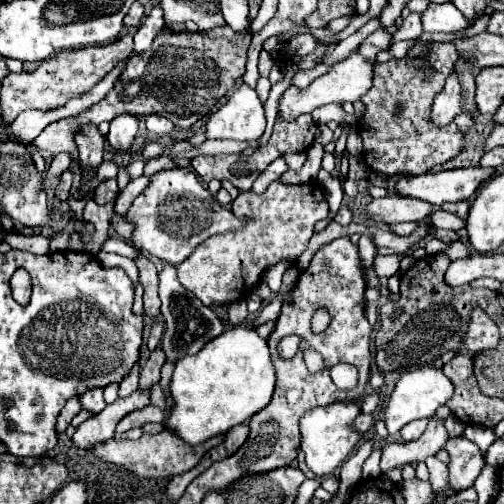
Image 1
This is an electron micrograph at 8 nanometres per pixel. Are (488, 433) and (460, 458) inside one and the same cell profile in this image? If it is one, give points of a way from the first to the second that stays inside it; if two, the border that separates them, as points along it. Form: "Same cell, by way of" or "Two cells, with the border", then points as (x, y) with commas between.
Two cells, with the border (463, 435), (477, 444), (482, 455), (484, 455)

